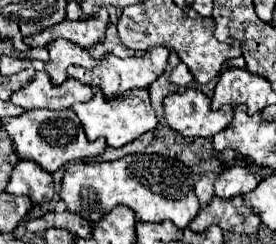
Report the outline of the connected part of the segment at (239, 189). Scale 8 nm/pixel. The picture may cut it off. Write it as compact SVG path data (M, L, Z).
M232 166L222 172L214 184L214 192L220 198L234 198L252 192L258 186L254 174L246 166Z

